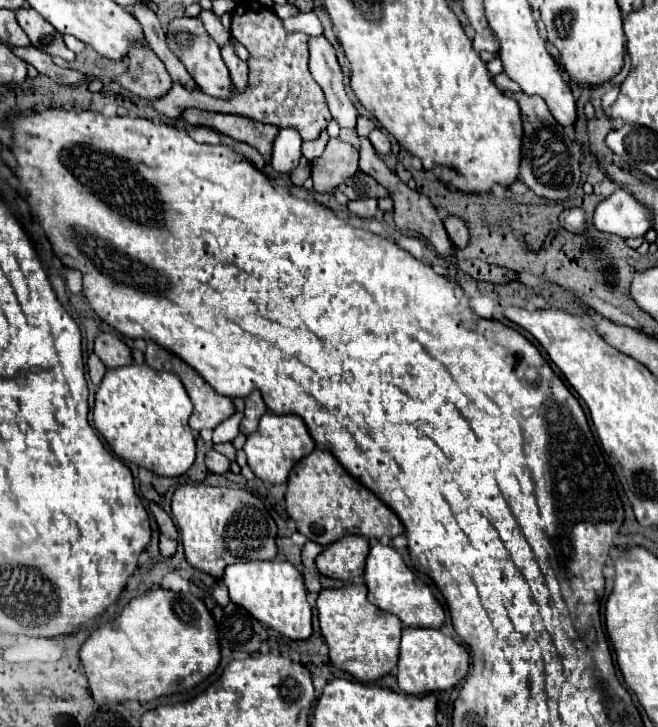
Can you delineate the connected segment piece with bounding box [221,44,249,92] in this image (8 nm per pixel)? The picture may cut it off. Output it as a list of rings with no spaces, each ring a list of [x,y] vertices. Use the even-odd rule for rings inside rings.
[[[227,44],[227,46],[221,50],[221,54],[223,54],[223,60],[225,60],[225,64],[227,64],[229,72],[231,72],[231,80],[233,80],[233,84],[235,84],[237,92],[245,92],[245,90],[247,90],[247,74],[249,74],[247,64],[241,62],[241,60],[235,56],[231,44]]]

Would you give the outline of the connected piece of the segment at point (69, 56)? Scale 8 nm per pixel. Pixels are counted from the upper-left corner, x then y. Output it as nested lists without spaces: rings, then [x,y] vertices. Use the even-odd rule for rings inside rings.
[[[29,6],[19,8],[15,14],[17,14],[19,26],[25,30],[25,34],[29,36],[35,48],[43,50],[49,56],[61,56],[69,62],[75,60],[75,54],[63,42],[63,34],[59,34],[41,14],[31,10]]]

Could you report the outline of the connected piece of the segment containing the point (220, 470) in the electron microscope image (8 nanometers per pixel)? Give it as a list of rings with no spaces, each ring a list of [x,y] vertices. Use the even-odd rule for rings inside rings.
[[[211,450],[211,452],[207,454],[205,464],[207,464],[207,468],[209,468],[211,472],[215,472],[215,474],[225,474],[225,472],[229,470],[229,466],[231,466],[231,462],[229,462],[223,454],[219,454],[217,450]]]

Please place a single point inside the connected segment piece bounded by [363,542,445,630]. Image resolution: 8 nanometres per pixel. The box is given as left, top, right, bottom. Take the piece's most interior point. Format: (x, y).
(392, 587)

